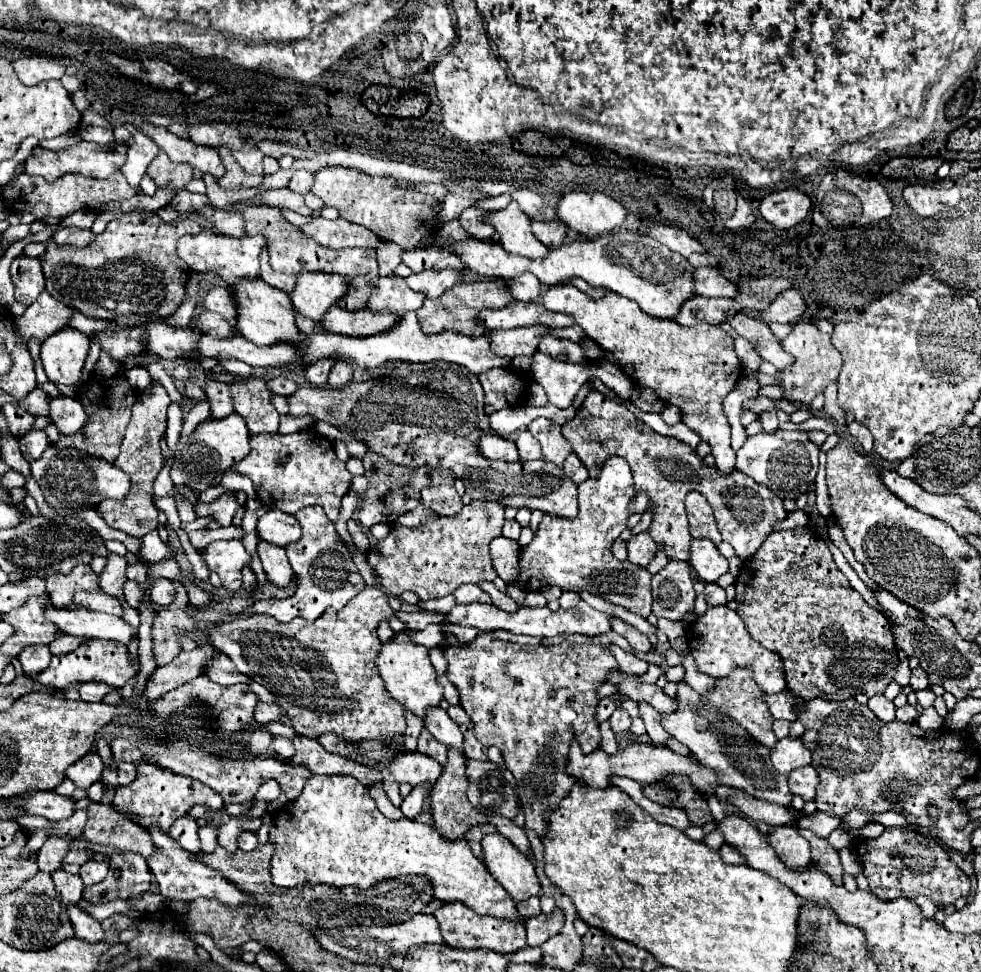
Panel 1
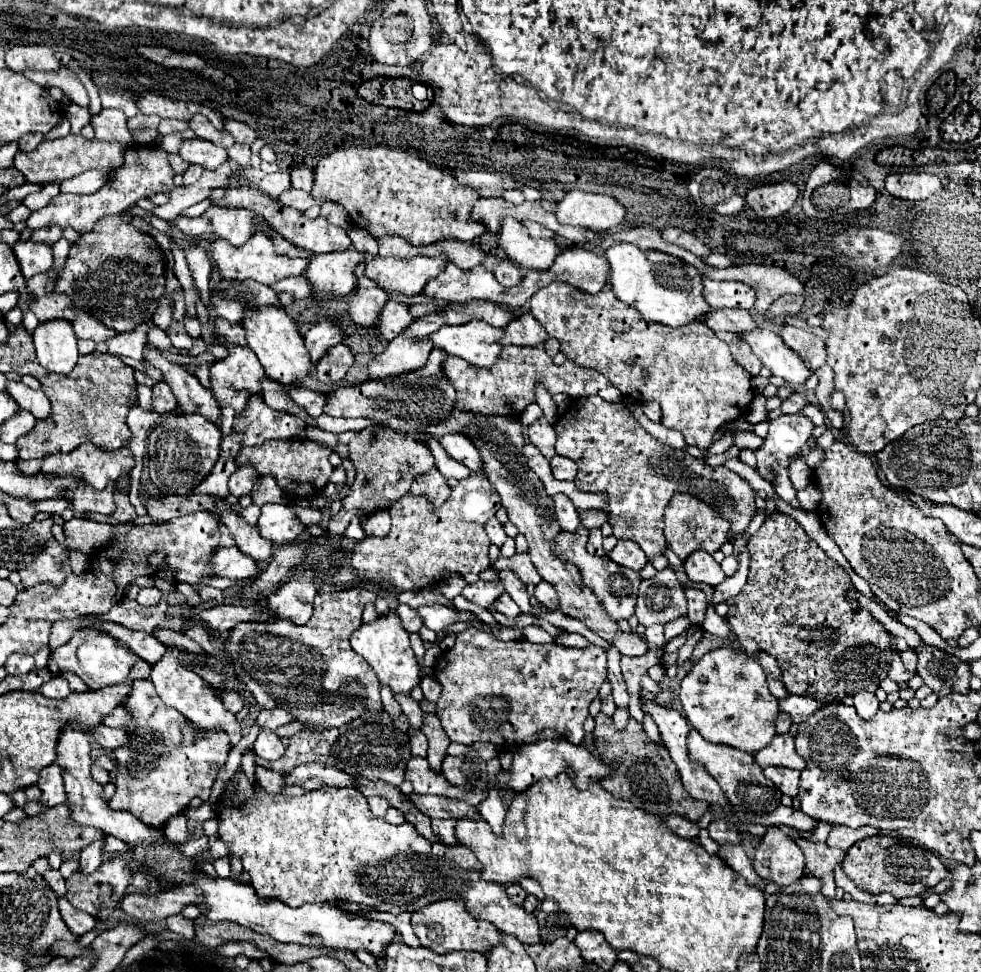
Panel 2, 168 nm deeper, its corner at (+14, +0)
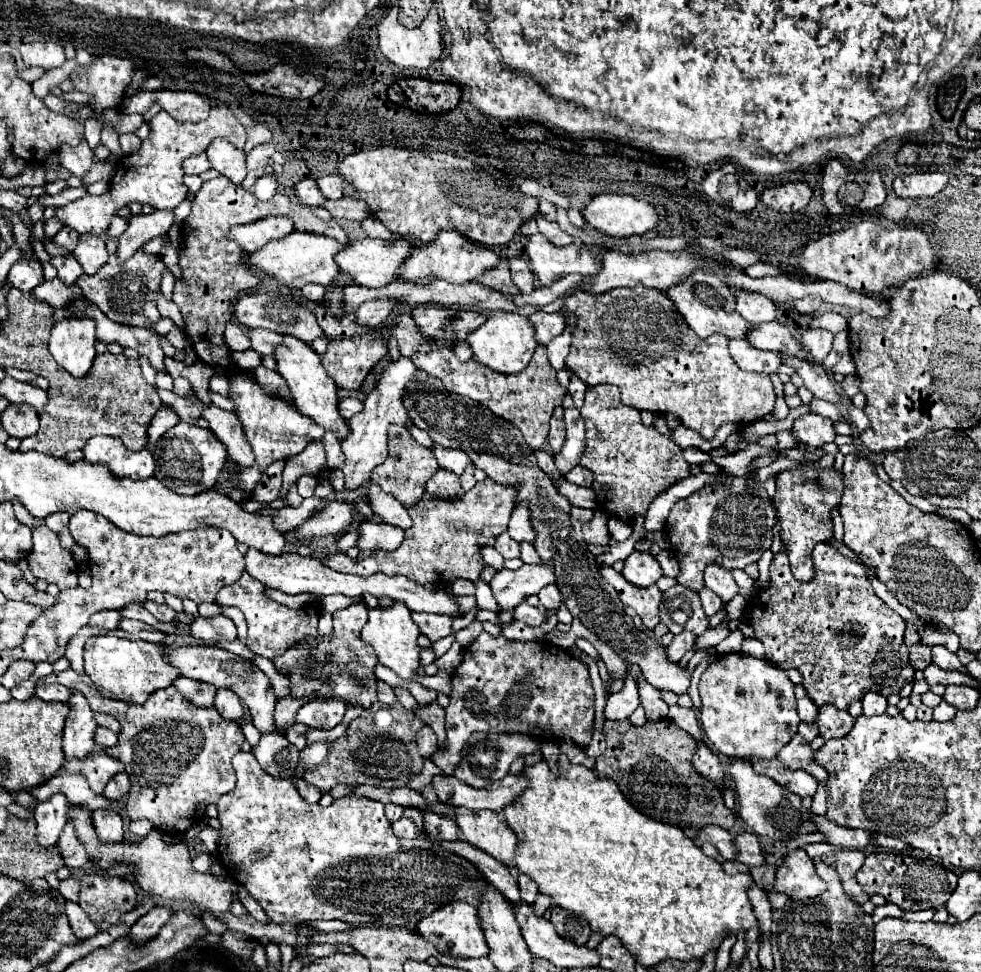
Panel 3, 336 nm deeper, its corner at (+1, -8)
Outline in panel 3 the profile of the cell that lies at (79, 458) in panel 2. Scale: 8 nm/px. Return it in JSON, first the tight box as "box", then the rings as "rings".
{"box":[83,436,155,480],"rings":[[[93,436],[87,440],[83,452],[87,462],[107,464],[119,478],[147,480],[155,470],[155,460],[147,448],[131,452],[115,436]]]}

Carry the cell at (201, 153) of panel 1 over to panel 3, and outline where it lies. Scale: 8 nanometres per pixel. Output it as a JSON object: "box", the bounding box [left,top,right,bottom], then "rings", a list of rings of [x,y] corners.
{"box":[207,138,247,184],"rings":[[[217,138],[209,144],[207,156],[209,156],[209,162],[213,164],[213,168],[219,174],[227,176],[233,184],[241,184],[245,180],[245,176],[247,176],[245,150],[235,148],[231,142],[227,142],[223,138]]]}

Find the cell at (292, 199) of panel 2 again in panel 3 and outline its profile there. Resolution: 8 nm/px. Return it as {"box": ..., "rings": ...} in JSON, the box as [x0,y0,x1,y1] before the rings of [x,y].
{"box":[325,198,371,220],"rings":[[[339,198],[339,200],[327,200],[325,204],[325,210],[331,212],[333,218],[341,220],[365,220],[371,216],[371,212],[367,210],[367,204],[365,202],[359,202],[357,198]]]}

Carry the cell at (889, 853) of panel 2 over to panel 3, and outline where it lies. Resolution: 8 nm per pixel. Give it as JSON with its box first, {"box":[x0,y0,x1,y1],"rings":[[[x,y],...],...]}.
{"box":[857,852,957,910],"rings":[[[871,852],[867,854],[865,864],[857,872],[857,882],[869,896],[879,894],[887,902],[897,904],[901,910],[927,910],[941,908],[947,904],[947,898],[957,886],[957,876],[929,858],[913,858],[891,852]]]}

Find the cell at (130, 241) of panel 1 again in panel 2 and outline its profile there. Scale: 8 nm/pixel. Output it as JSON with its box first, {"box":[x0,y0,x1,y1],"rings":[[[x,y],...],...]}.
{"box":[54,212,166,332],"rings":[[[132,212],[112,214],[106,218],[100,218],[94,228],[80,236],[76,244],[72,244],[70,254],[66,258],[66,268],[54,278],[54,292],[68,294],[74,302],[74,306],[90,312],[94,318],[104,322],[106,328],[112,328],[116,332],[126,332],[142,324],[144,320],[152,318],[158,308],[158,298],[166,292],[166,258],[162,248],[156,244],[152,236],[146,232],[134,228],[132,220],[136,216]]]}

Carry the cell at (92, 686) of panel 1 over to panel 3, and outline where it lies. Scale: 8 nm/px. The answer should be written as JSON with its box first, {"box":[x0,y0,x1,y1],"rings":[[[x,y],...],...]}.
{"box":[35,684,69,702],"rings":[[[37,684],[35,686],[35,696],[41,698],[41,700],[47,700],[47,702],[67,702],[69,698],[69,690],[61,684]]]}

